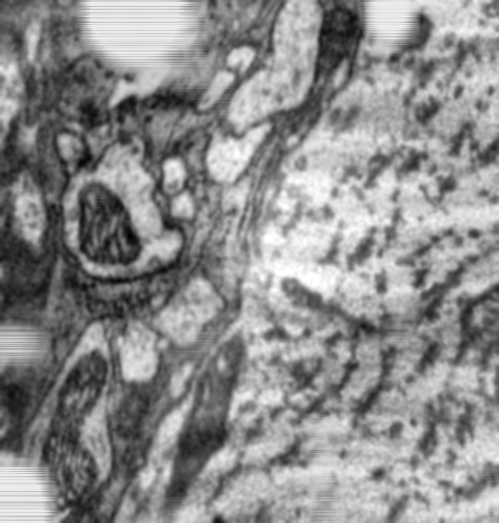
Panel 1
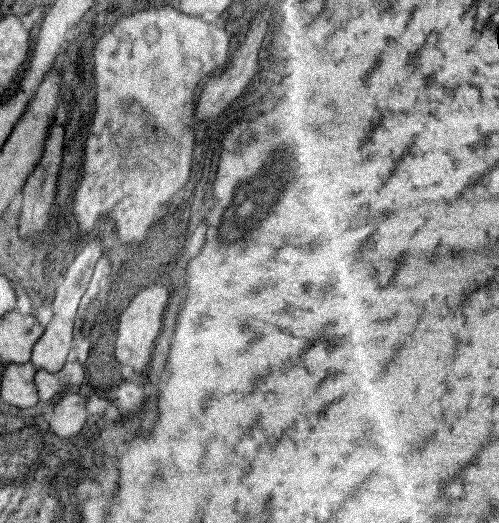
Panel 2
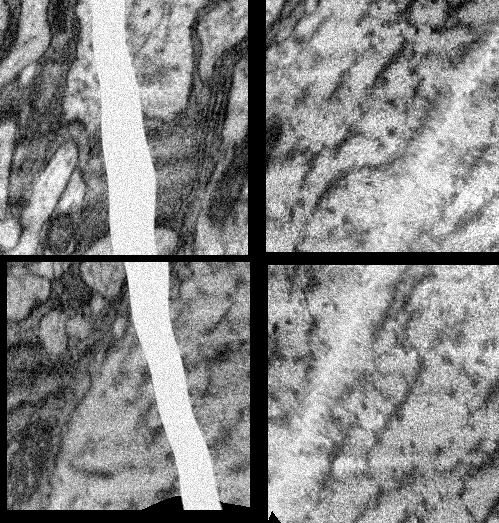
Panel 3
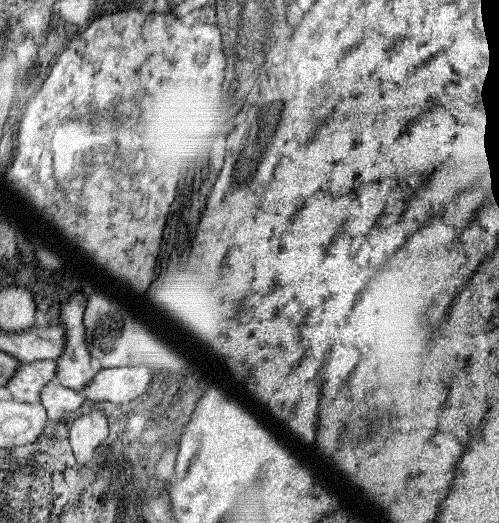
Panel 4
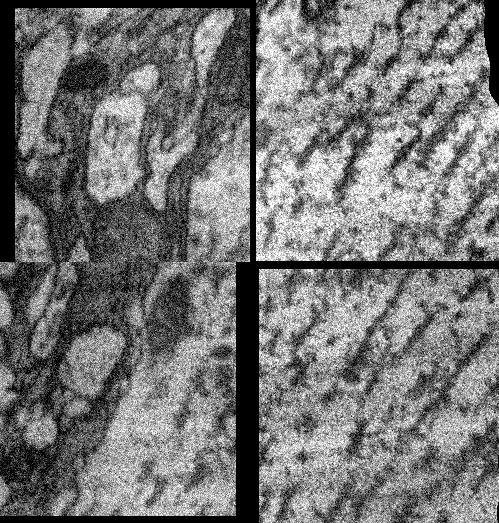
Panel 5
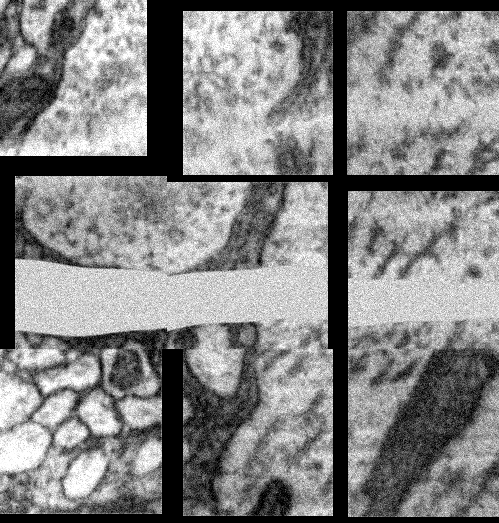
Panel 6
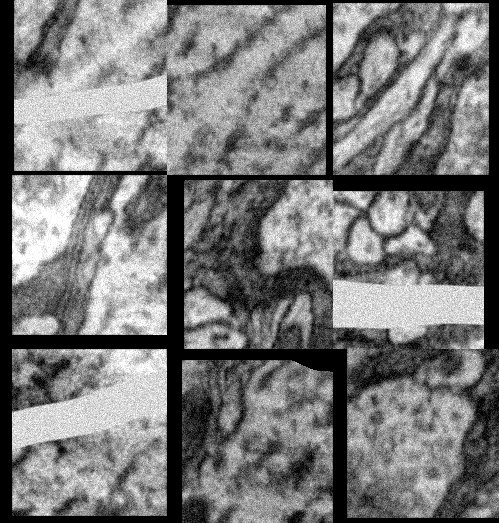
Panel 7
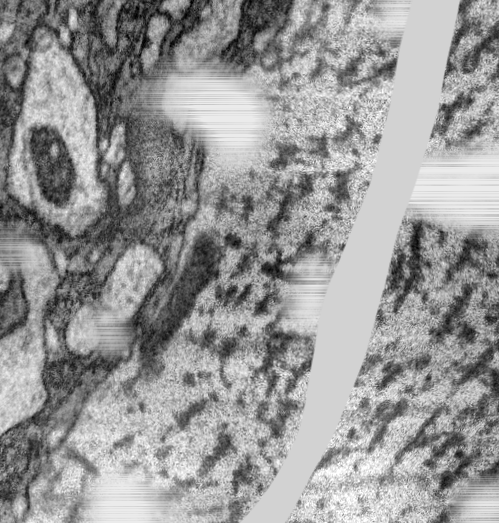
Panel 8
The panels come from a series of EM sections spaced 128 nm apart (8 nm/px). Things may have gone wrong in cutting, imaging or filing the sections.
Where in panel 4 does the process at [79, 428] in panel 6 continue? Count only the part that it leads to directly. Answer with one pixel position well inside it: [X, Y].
[58, 401]

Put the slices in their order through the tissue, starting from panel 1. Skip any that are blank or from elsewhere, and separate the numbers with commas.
1, 8, 5, 3, 2, 7, 4, 6

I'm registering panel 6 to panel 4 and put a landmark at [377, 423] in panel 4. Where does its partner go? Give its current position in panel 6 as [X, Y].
[439, 418]

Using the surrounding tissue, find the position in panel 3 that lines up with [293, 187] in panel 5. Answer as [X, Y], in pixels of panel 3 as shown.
[349, 92]

